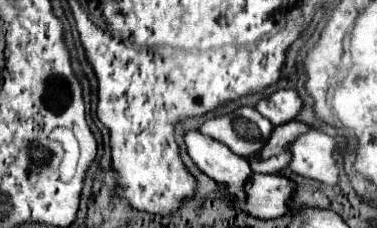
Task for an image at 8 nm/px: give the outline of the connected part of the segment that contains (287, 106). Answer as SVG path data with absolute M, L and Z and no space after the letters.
M283 89L273 93L269 99L261 99L255 107L263 117L267 117L275 127L289 123L303 109L303 99L293 89Z

